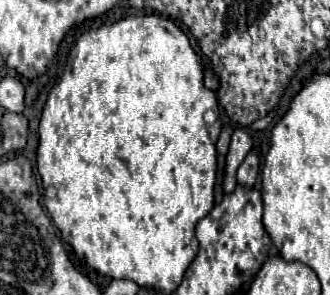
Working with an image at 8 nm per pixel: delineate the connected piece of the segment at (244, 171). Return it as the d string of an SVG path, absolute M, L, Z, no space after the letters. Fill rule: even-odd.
M249 152L247 158L243 160L243 164L237 170L239 186L253 188L255 182L257 182L257 174L259 174L259 156L255 152Z

